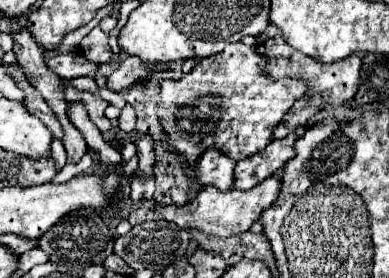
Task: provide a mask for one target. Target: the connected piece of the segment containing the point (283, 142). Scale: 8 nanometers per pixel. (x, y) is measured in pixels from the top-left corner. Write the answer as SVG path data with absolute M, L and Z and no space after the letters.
M290 133L284 139L272 141L266 149L258 151L252 157L246 157L236 163L234 173L234 187L244 191L252 189L254 185L262 183L270 175L276 175L292 157L294 157L294 141L298 139L296 133Z

